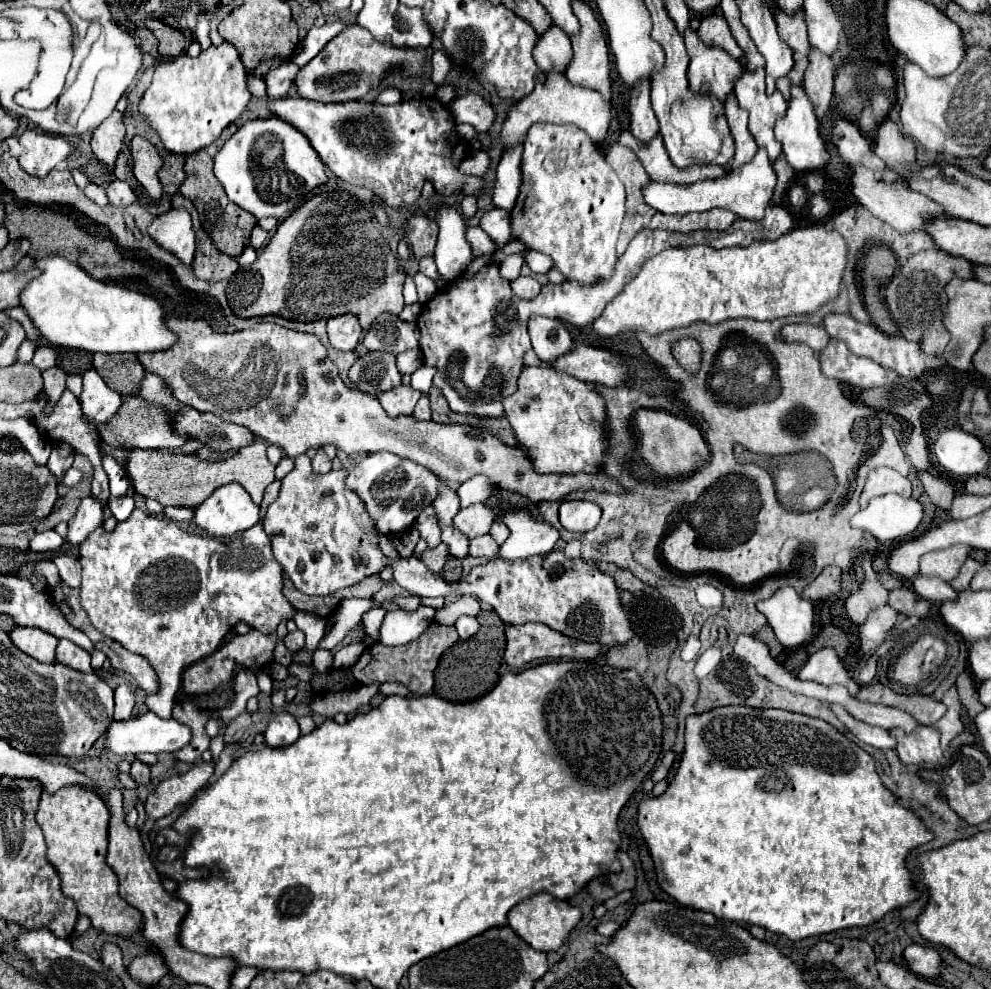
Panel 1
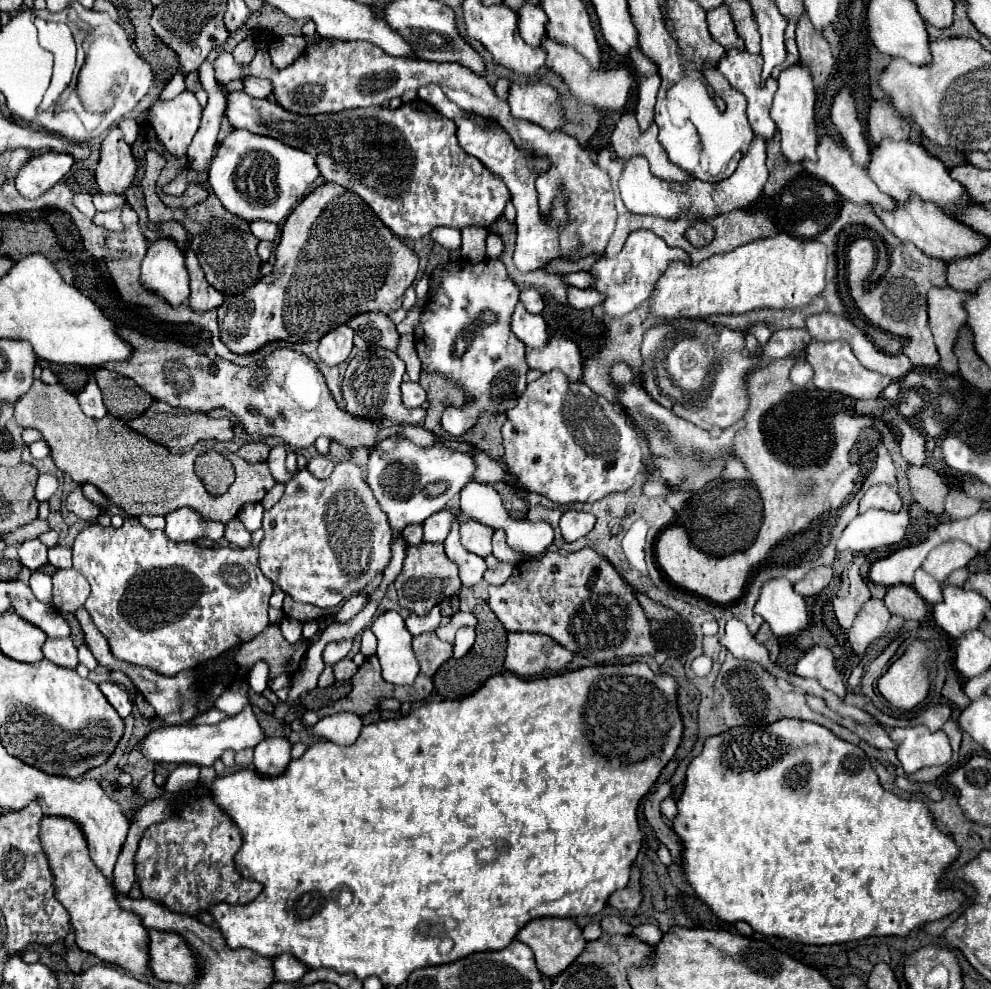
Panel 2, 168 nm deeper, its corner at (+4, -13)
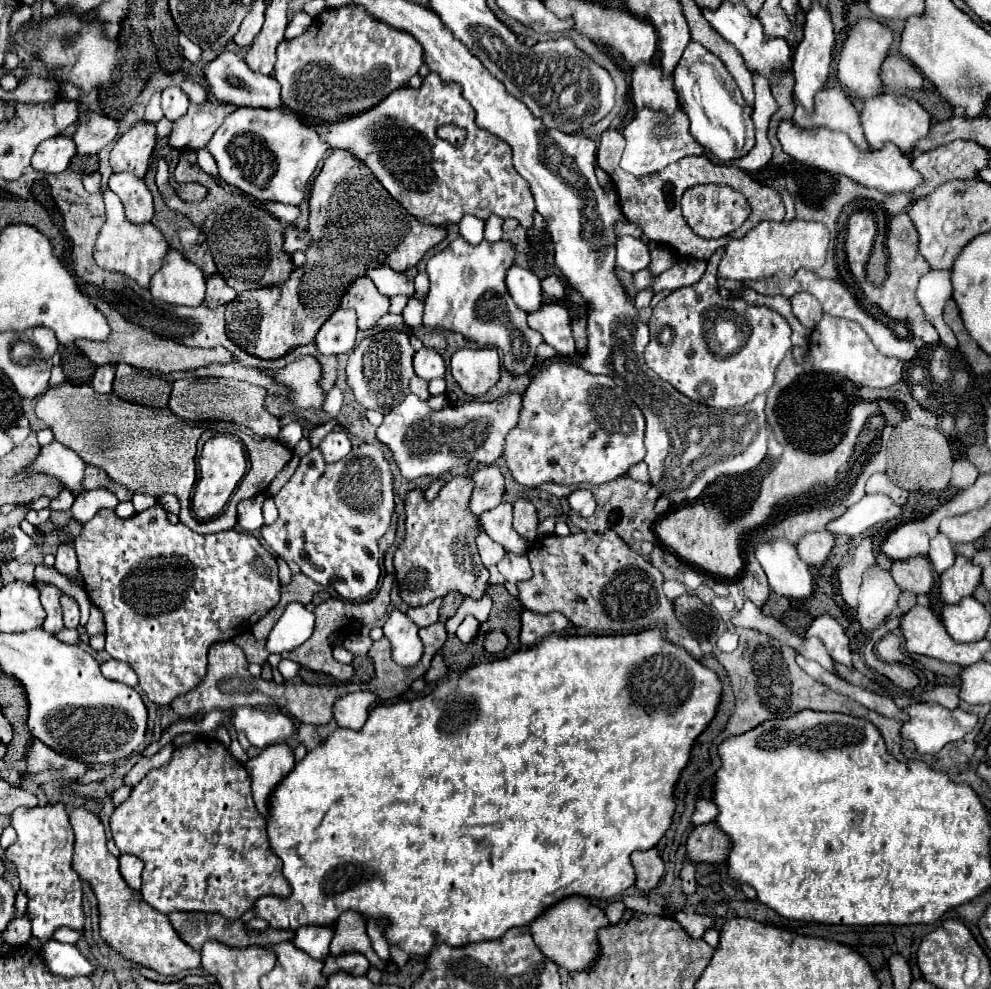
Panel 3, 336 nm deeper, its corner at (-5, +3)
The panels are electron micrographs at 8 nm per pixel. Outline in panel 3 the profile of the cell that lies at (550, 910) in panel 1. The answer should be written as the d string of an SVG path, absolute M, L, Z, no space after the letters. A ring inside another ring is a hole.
M569 896L547 908L547 912L543 912L539 918L535 918L531 922L531 934L541 952L551 958L559 968L577 972L589 968L591 962L597 958L597 930L607 924L609 920L605 918L605 912L601 908L593 906L583 896Z

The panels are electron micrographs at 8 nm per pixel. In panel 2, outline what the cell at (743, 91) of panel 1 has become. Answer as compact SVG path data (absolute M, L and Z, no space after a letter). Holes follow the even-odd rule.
M732 48L732 50L726 50L724 54L724 60L720 60L718 64L718 70L730 80L730 84L734 88L738 88L746 100L748 100L748 120L750 120L750 126L754 130L754 134L762 136L764 140L770 140L774 136L774 130L776 130L776 124L770 116L770 106L772 106L772 98L776 94L776 78L768 78L766 84L762 84L760 80L760 70L762 70L762 56L752 56L744 50L738 50L738 48Z

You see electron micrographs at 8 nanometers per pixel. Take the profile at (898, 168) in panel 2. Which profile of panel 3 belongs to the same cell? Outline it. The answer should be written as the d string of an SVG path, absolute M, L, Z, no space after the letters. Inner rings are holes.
M891 92L881 94L873 100L867 100L861 108L861 124L865 138L873 150L885 148L885 144L895 144L903 154L911 154L917 148L917 142L929 136L931 130L931 116L907 96L895 96Z

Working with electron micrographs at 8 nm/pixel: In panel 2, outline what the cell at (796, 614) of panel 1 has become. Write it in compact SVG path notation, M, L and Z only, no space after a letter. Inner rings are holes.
M772 578L762 584L754 612L770 624L778 638L798 634L808 626L806 602L786 578Z

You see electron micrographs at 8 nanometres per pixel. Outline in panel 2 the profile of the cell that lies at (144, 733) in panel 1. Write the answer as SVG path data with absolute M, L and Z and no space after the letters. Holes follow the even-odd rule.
M246 706L240 714L230 716L218 724L188 724L188 726L162 726L148 734L142 742L142 754L148 760L166 762L166 764L196 764L196 766L212 766L224 750L240 752L244 748L256 748L264 742L266 734L262 732L258 720L252 714L252 706Z

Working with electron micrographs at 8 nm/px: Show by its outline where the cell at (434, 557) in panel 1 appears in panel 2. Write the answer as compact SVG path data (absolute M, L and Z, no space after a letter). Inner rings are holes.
M420 542L418 546L406 544L404 566L402 566L402 572L398 574L398 578L394 580L394 588L398 592L398 602L402 608L406 608L412 614L424 616L434 606L438 606L444 598L460 594L462 584L460 584L456 564L452 560L448 560L448 556L444 552L444 544L442 542L436 542L436 544Z

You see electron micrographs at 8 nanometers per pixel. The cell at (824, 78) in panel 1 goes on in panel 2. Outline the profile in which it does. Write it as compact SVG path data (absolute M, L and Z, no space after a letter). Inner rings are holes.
M804 14L800 16L800 24L796 24L796 44L802 64L812 70L816 88L824 86L836 62L826 38L822 36L822 32L816 32L816 28L812 28L812 22Z

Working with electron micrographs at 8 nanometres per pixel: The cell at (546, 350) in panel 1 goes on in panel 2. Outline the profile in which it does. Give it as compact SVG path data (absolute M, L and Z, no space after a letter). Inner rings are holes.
M518 302L512 312L510 328L526 344L526 348L544 348L548 342L544 318L540 314L526 312L522 302Z

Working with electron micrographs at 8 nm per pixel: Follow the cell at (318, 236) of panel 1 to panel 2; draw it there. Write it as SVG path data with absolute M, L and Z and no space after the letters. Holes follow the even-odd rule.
M324 182L312 190L288 216L282 228L282 240L276 248L274 272L260 278L260 282L244 294L226 298L218 308L220 338L234 354L254 354L276 340L320 340L326 332L346 324L352 316L362 312L394 312L402 306L404 290L416 278L418 262L418 254L396 234L392 234L360 196L338 184Z

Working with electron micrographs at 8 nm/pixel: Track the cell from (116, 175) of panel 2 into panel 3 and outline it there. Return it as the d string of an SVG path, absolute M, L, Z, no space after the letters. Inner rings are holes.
M143 120L131 124L113 144L113 150L109 154L111 170L115 174L131 172L137 178L143 178L149 166L155 140L157 132L153 124Z

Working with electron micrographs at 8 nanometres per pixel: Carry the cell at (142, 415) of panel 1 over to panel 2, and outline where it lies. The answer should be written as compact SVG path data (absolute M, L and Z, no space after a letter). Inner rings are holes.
M154 402L140 418L134 418L128 422L134 430L138 430L140 434L148 436L150 440L170 448L170 450L180 450L180 448L188 448L192 444L196 444L198 440L232 440L234 438L234 420L228 416L222 418L212 418L204 412L188 412L188 410L180 410L180 408L172 408L164 402Z

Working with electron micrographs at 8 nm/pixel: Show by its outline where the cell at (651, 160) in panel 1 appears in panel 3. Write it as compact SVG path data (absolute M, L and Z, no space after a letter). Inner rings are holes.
M657 62L647 66L637 66L631 76L631 98L635 114L643 108L653 112L673 114L679 108L677 94L673 90L673 78L661 76L661 68Z

